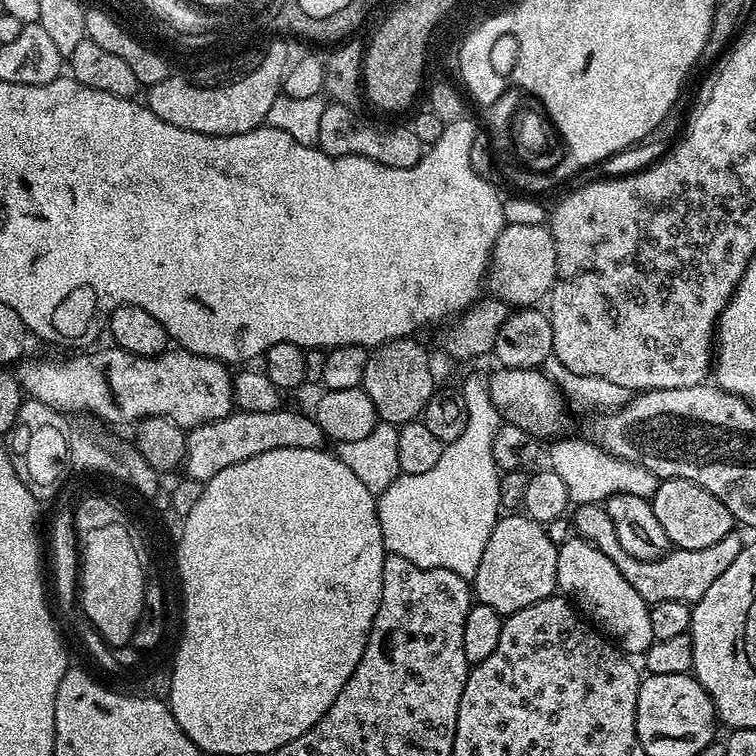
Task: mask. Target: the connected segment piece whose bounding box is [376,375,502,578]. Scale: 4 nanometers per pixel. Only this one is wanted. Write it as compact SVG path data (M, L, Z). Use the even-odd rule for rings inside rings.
M468 376L462 395L468 417L462 438L444 445L442 458L426 474L400 474L378 496L376 513L382 526L384 547L391 555L406 558L414 566L454 570L465 578L476 575L478 562L496 521L502 515L500 477L494 462L494 434L502 417L488 393L485 377Z

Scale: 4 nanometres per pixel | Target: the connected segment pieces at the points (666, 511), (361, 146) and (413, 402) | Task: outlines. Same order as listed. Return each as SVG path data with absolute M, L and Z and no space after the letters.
M674 478L660 480L656 485L656 493L651 496L654 518L658 518L662 530L666 530L669 545L686 550L702 550L702 546L714 546L714 542L726 538L734 530L734 521L730 510L718 502L710 490L698 486L689 480Z
M335 102L325 103L322 110L322 126L318 130L318 147L327 156L361 156L370 158L387 168L409 168L424 155L425 145L418 142L411 126L404 128L379 128L376 124L367 124L362 117L356 116L353 109Z
M416 338L387 340L368 353L362 387L370 402L374 402L374 410L383 423L399 426L421 419L426 402L430 402L433 392L437 391L432 360L418 341Z

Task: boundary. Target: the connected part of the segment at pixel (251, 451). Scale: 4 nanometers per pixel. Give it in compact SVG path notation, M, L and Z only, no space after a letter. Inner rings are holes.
M288 406L266 414L254 414L233 410L228 416L217 421L206 422L187 433L188 449L184 455L183 467L199 482L214 478L214 474L222 474L226 466L234 466L238 462L246 462L246 458L254 458L258 454L266 454L266 450L279 448L319 448L323 449L326 437L311 415L304 412L291 412Z

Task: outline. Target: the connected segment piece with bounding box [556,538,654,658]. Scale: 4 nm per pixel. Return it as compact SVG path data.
M571 539L565 544L561 543L556 549L558 554L557 589L585 617L591 618L595 627L605 637L611 638L621 652L632 658L643 657L654 643L648 613L650 606L640 597L638 590L634 590L634 586L630 586L630 582L622 578L618 566L614 566L614 562L610 562L610 558L602 554L602 550L594 547L589 540Z

